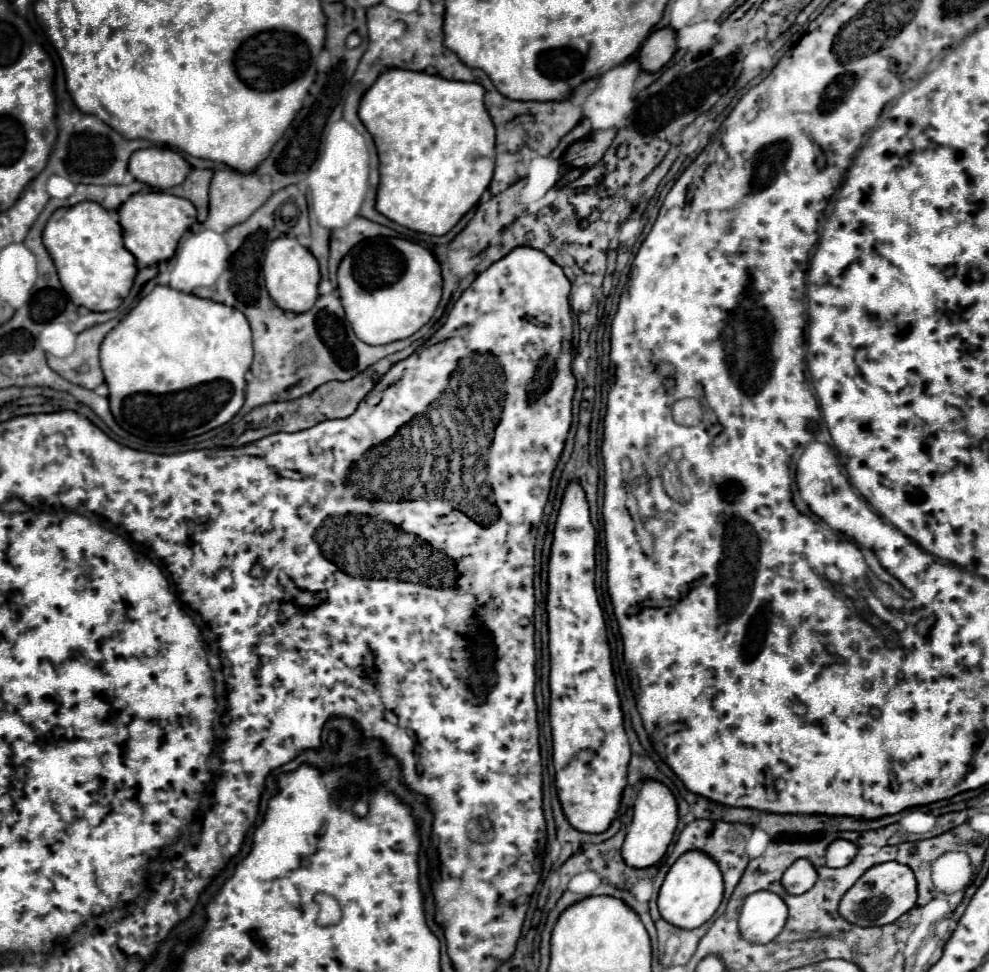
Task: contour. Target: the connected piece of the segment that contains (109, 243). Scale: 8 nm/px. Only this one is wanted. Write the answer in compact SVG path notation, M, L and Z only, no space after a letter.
M83 201L57 209L45 225L43 243L55 261L65 293L75 305L83 305L89 311L111 311L129 295L137 275L135 257L123 245L119 221L99 203Z

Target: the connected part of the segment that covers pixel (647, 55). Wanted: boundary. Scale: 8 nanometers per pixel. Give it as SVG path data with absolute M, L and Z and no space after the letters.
M669 27L657 29L641 45L637 61L639 61L643 71L655 73L655 71L659 71L661 67L665 67L671 61L675 49L677 49L675 33Z

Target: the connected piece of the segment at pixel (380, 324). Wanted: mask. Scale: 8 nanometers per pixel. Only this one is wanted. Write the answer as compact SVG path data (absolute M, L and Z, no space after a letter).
M375 237L355 245L337 271L339 297L357 337L369 345L385 345L417 333L441 301L441 265L419 243L397 237Z

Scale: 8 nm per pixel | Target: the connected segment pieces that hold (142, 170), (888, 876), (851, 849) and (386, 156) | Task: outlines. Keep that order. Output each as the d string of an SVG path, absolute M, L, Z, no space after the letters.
M169 147L141 149L129 159L129 173L153 189L171 189L181 185L189 171L191 165Z
M889 861L889 863L881 863L867 869L857 879L857 883L839 901L839 913L843 915L843 919L859 927L887 925L899 919L909 909L913 909L915 901L917 901L917 881L913 871L907 865Z
M837 839L827 847L825 853L825 865L827 867L845 867L851 863L851 859L857 855L857 849L851 841Z
M387 69L363 95L359 117L373 135L379 153L379 191L377 211L387 219L427 235L445 235L459 219L477 205L491 183L496 160L496 130L483 105L479 83L449 81L423 71Z

